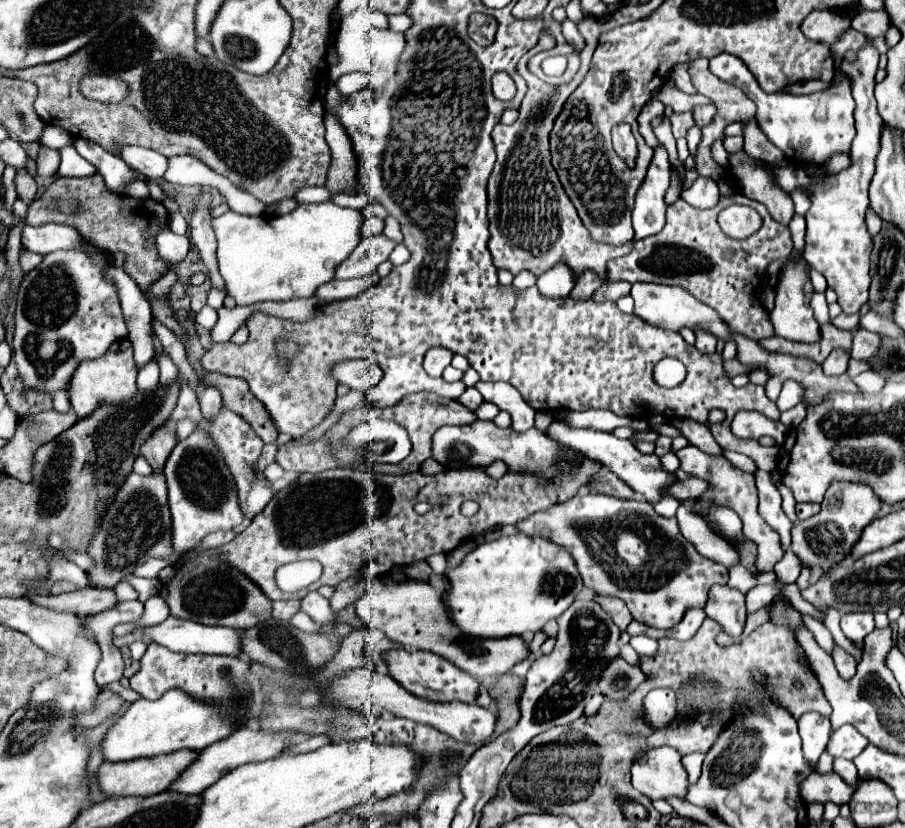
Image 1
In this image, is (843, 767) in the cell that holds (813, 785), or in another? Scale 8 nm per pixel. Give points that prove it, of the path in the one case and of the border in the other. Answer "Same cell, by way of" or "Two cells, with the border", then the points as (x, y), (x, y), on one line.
Two cells, with the border (834, 771), (836, 772), (836, 774), (839, 774), (848, 784), (857, 785)

